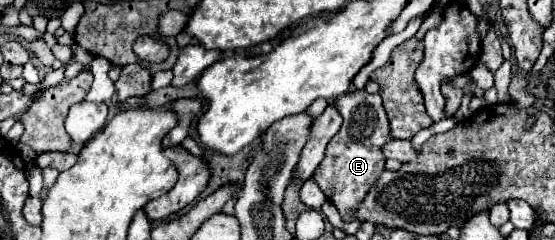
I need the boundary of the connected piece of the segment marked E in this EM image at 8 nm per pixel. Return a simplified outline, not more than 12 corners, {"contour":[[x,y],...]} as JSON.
{"contour":[[378,94],[334,100],[344,122],[314,178],[352,222],[392,140]]}

